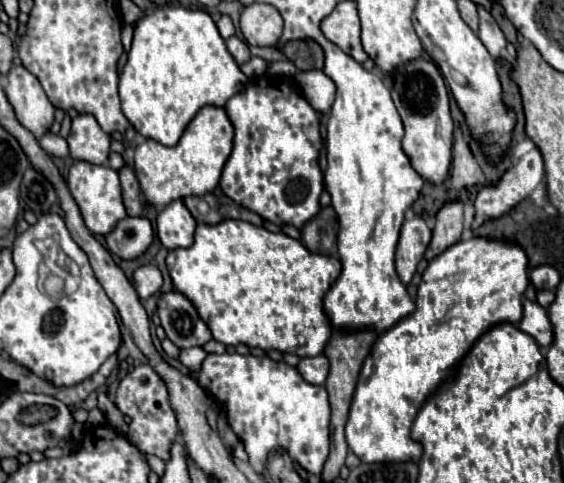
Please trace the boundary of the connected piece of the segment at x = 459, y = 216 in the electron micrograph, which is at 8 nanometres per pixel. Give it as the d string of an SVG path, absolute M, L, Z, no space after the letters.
M450 200L436 212L436 226L432 230L432 242L426 250L426 260L442 254L448 246L460 240L464 220L464 202Z

